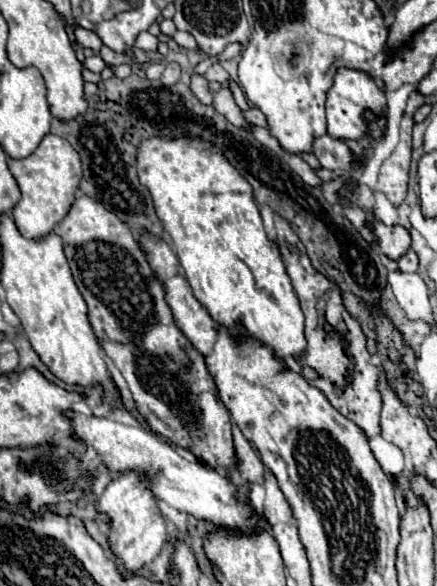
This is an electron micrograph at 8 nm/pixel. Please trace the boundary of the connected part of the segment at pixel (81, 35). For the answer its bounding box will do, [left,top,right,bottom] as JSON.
[74,28,102,52]

